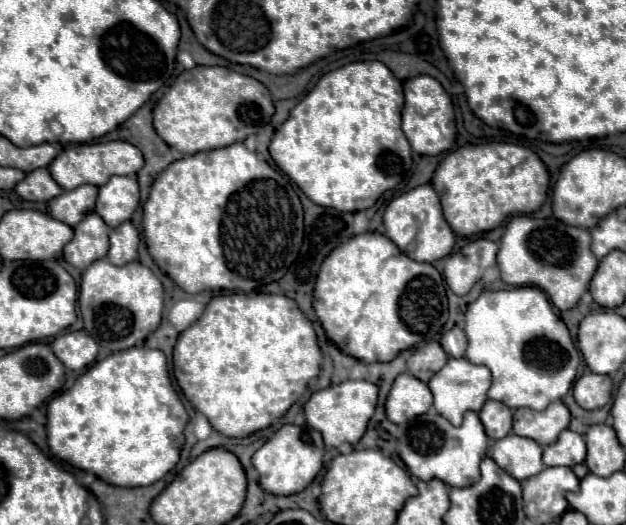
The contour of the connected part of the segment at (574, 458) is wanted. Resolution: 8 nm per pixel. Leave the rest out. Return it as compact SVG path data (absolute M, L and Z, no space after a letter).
M564 430L558 440L544 448L542 462L546 466L574 466L584 462L586 458L586 444L584 438L572 430Z

